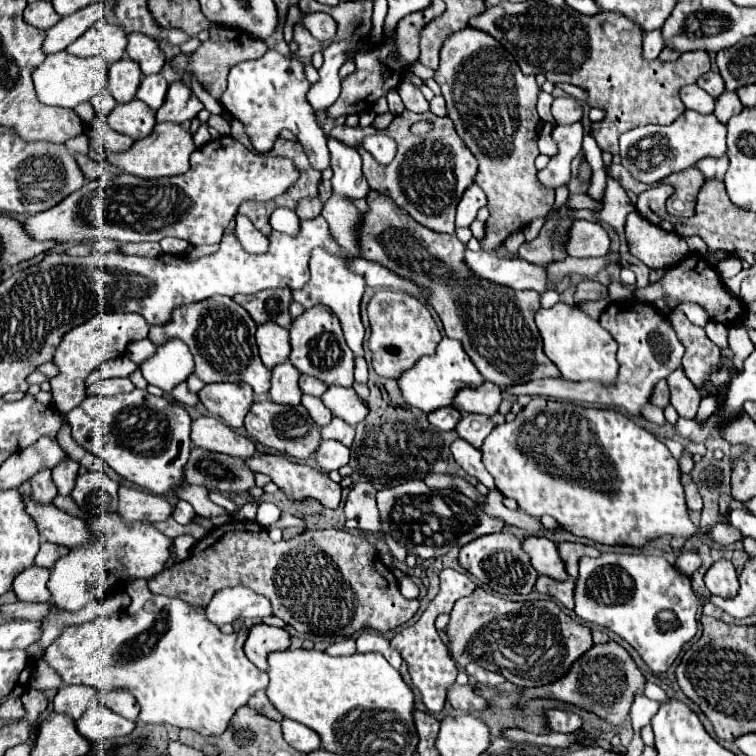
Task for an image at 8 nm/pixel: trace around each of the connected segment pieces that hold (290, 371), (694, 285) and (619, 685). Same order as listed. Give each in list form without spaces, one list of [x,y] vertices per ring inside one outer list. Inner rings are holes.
[[[284,361],[272,369],[272,389],[270,399],[280,405],[298,405],[302,391],[298,387],[300,371],[290,363]]]
[[[690,255],[690,257],[684,259],[680,265],[668,269],[666,275],[664,275],[658,283],[648,285],[648,287],[644,287],[644,289],[634,289],[634,295],[636,295],[638,299],[650,301],[650,303],[654,303],[654,299],[660,299],[660,297],[678,299],[680,303],[684,303],[684,301],[700,303],[700,305],[706,309],[706,313],[710,315],[710,319],[720,321],[720,323],[724,323],[724,325],[728,325],[728,327],[734,325],[734,323],[744,315],[742,303],[740,303],[736,297],[728,295],[728,293],[722,289],[722,281],[720,281],[716,269],[706,267],[706,263],[704,263],[704,259],[702,259],[700,255]],[[692,267],[704,267],[706,271],[700,273],[700,271],[692,269]]]
[[[608,641],[604,645],[594,645],[586,655],[582,655],[582,659],[562,681],[550,683],[546,687],[526,689],[524,697],[552,697],[558,701],[574,703],[578,707],[584,707],[586,711],[596,713],[604,721],[610,721],[612,725],[620,725],[626,721],[630,705],[638,691],[642,691],[642,673],[636,667],[634,659],[622,645]]]

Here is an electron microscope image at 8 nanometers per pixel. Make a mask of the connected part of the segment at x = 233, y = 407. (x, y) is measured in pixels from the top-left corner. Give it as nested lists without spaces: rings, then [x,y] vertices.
[[[214,383],[206,385],[198,397],[210,413],[222,417],[226,425],[240,429],[252,405],[254,391],[246,383]]]

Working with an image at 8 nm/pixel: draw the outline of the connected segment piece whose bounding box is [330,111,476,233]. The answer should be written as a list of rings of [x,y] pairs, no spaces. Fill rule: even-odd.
[[[402,111],[384,129],[384,133],[394,137],[394,141],[398,143],[398,155],[386,167],[376,163],[374,157],[362,147],[362,139],[372,133],[374,133],[374,127],[340,125],[340,127],[334,127],[330,135],[332,139],[338,139],[340,143],[344,141],[344,145],[354,147],[360,153],[364,161],[364,175],[374,191],[394,199],[398,207],[402,207],[408,215],[412,215],[424,227],[438,233],[454,233],[456,205],[460,203],[462,193],[474,183],[474,177],[476,177],[476,159],[468,151],[466,143],[458,137],[454,123],[448,117],[436,117],[430,111],[420,115],[412,111]],[[422,119],[428,119],[432,123],[432,129],[424,135],[414,135],[410,127],[412,123],[418,123]]]

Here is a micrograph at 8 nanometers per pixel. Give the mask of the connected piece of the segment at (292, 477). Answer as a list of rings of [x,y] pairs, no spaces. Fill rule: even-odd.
[[[254,455],[250,459],[246,459],[246,465],[256,473],[264,473],[268,475],[280,491],[284,491],[284,495],[292,501],[318,501],[328,509],[336,509],[340,505],[340,497],[342,497],[342,487],[338,483],[334,483],[328,473],[320,471],[320,469],[312,469],[308,465],[302,463],[294,463],[290,459],[286,459],[284,455]]]

